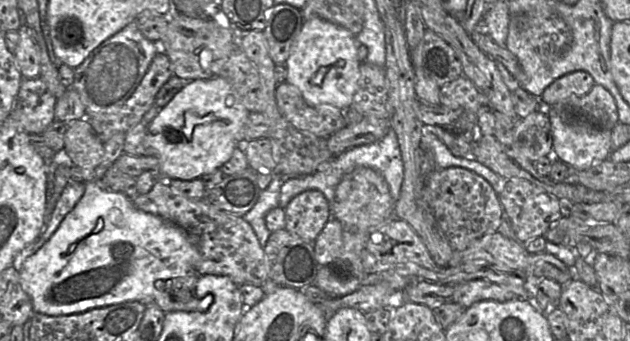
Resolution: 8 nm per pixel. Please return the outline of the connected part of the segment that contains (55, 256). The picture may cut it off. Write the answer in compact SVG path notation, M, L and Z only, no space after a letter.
M86 182L85 192L49 240L19 270L33 311L70 315L127 301L152 304L155 282L196 271L199 250L178 226L138 209L124 193Z

